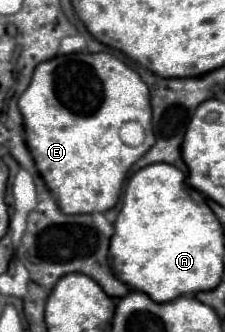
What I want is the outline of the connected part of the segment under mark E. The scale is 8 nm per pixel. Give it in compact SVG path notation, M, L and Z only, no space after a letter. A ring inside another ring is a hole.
M81 52L55 56L47 62L41 62L33 72L31 84L19 98L19 110L23 114L27 146L35 160L35 166L65 214L93 214L113 208L119 200L121 186L129 168L155 144L147 84L133 68L107 52ZM129 120L139 122L147 132L141 146L125 146L119 138L121 124Z

